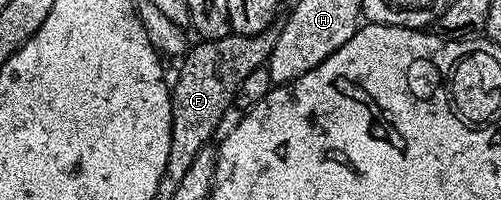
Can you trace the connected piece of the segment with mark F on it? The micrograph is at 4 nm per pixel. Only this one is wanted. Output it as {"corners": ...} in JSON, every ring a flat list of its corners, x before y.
{"corners":[[232,32,223,38,196,41,196,46,182,55,183,63,179,66,179,75,176,76,175,82,173,78,173,85,169,90,171,122,179,122,179,118,183,118,183,122,187,122,191,130,199,130,199,138,195,138,195,142,183,142,183,138,179,138,179,142,169,140,169,147,175,146,175,150,169,150,168,167,188,167,200,150,208,145,211,133,218,128,231,97,234,94,236,97,241,79,251,70,260,69,268,61,275,37,276,35,271,32,261,34]]}

